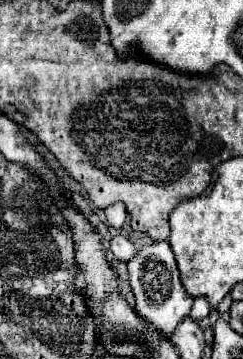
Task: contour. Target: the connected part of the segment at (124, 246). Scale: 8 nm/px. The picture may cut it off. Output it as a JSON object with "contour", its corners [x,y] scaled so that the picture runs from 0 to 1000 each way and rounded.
{"contour":[[[473,657],[473,663],[457,663],[457,702],[465,702],[465,713],[490,724],[490,730],[531,730],[531,719],[547,713],[547,708],[564,708],[564,691],[556,691],[556,680],[539,680],[514,657]]]}

